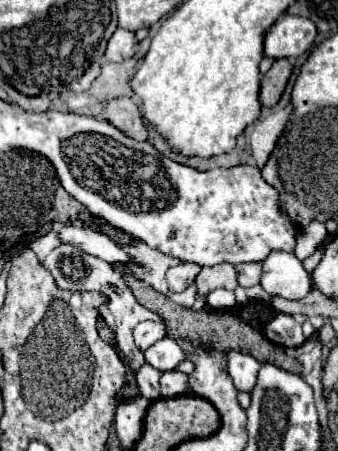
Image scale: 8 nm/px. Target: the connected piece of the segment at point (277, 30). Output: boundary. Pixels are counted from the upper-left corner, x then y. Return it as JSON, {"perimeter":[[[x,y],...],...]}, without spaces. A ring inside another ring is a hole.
{"perimeter":[[[281,16],[265,32],[265,54],[271,58],[299,58],[305,54],[317,36],[317,28],[303,16]]]}

